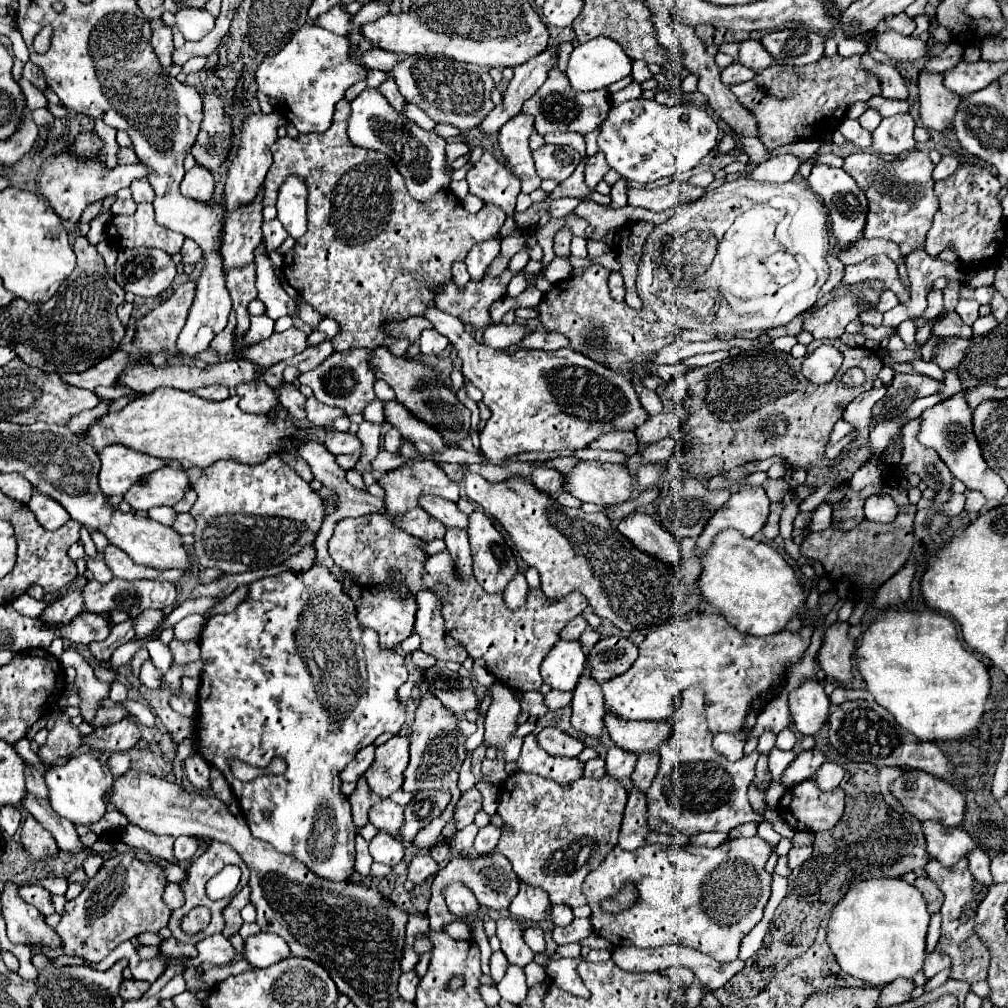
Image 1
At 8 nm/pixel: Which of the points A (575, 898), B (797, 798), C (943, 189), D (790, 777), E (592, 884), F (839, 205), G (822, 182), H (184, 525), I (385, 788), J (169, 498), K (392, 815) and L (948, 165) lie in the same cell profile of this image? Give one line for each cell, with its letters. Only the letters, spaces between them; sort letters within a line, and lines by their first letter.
A
B
C
D
E
F G
H
I
J
K
L

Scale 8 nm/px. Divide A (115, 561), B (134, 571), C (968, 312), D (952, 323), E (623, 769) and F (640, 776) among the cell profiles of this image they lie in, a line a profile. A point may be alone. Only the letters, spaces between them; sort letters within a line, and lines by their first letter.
A B
C
D
E
F

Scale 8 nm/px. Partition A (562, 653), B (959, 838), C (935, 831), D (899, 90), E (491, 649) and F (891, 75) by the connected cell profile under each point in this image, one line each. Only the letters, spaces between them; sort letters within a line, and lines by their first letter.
A
B C
D F
E

